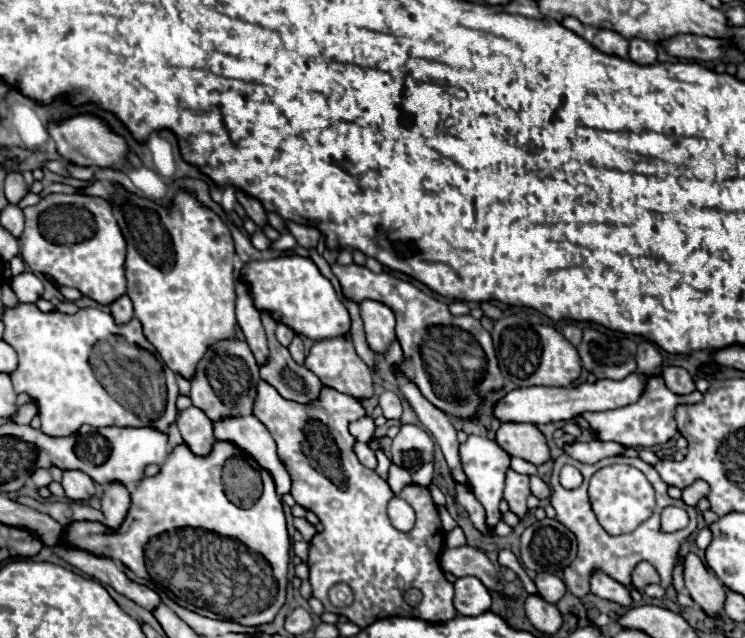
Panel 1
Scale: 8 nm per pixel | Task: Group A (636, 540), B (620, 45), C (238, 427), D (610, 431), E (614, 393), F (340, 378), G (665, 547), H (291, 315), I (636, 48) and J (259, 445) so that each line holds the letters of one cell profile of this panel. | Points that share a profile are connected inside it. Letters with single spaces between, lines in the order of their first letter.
A G
B
C J
D
E
F
H
I

